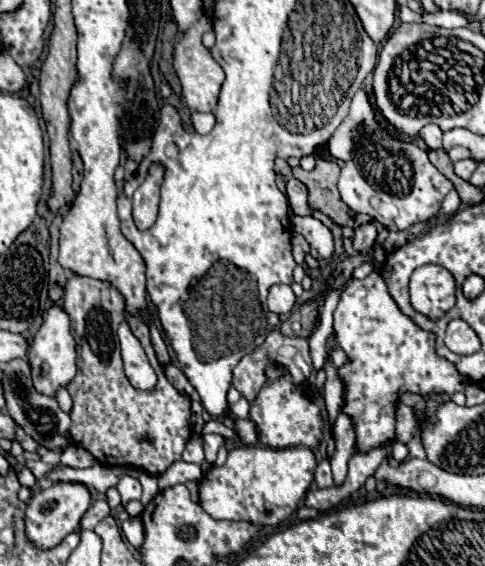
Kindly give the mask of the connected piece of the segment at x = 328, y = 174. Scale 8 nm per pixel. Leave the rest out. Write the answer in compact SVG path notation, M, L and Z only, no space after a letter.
M317 158L317 164L311 172L305 172L303 168L293 168L293 176L299 178L309 188L309 208L321 210L327 214L335 224L357 228L363 222L369 222L371 218L359 212L353 212L339 196L337 190L337 178L339 178L339 164L333 160Z

